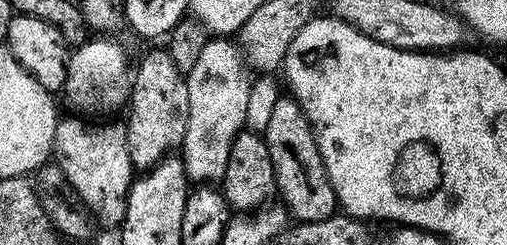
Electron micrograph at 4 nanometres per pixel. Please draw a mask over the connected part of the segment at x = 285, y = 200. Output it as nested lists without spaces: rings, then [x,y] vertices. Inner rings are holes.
[[[290,94],[280,95],[273,114],[270,115],[269,126],[261,133],[265,146],[269,146],[269,158],[273,158],[273,174],[278,199],[282,207],[295,222],[309,220],[328,220],[336,215],[337,201],[335,191],[329,182],[329,174],[325,170],[325,162],[321,158],[321,150],[315,141],[315,131],[311,129],[309,118],[301,110],[301,106]]]

